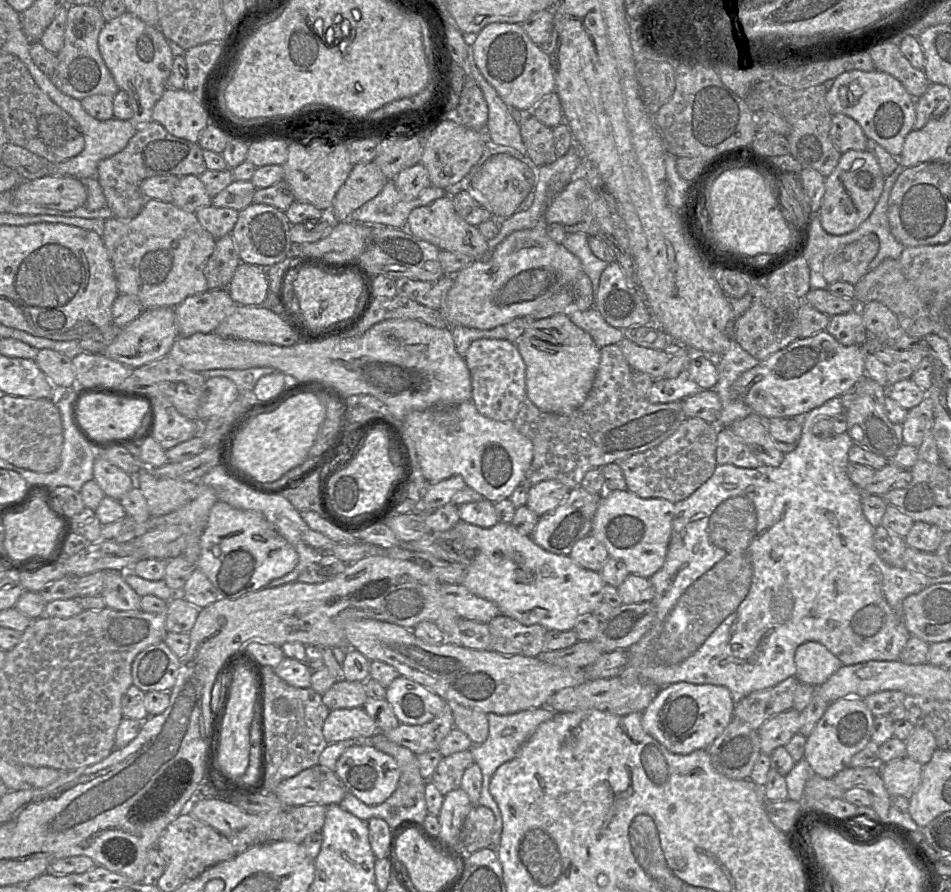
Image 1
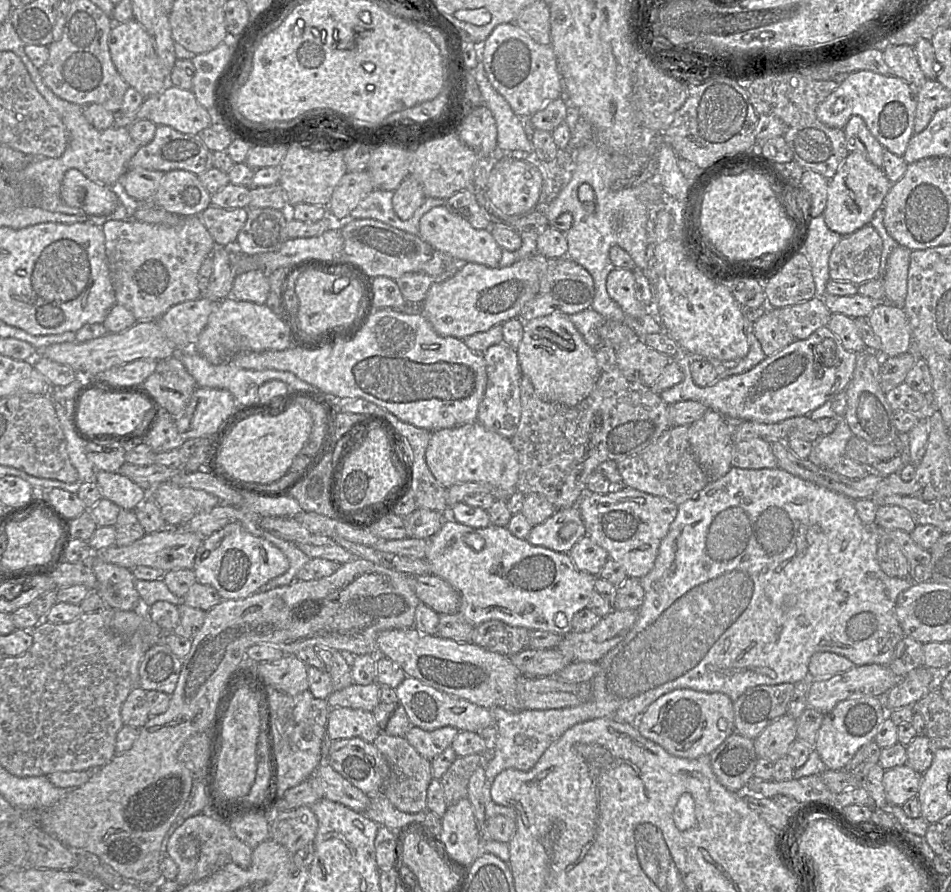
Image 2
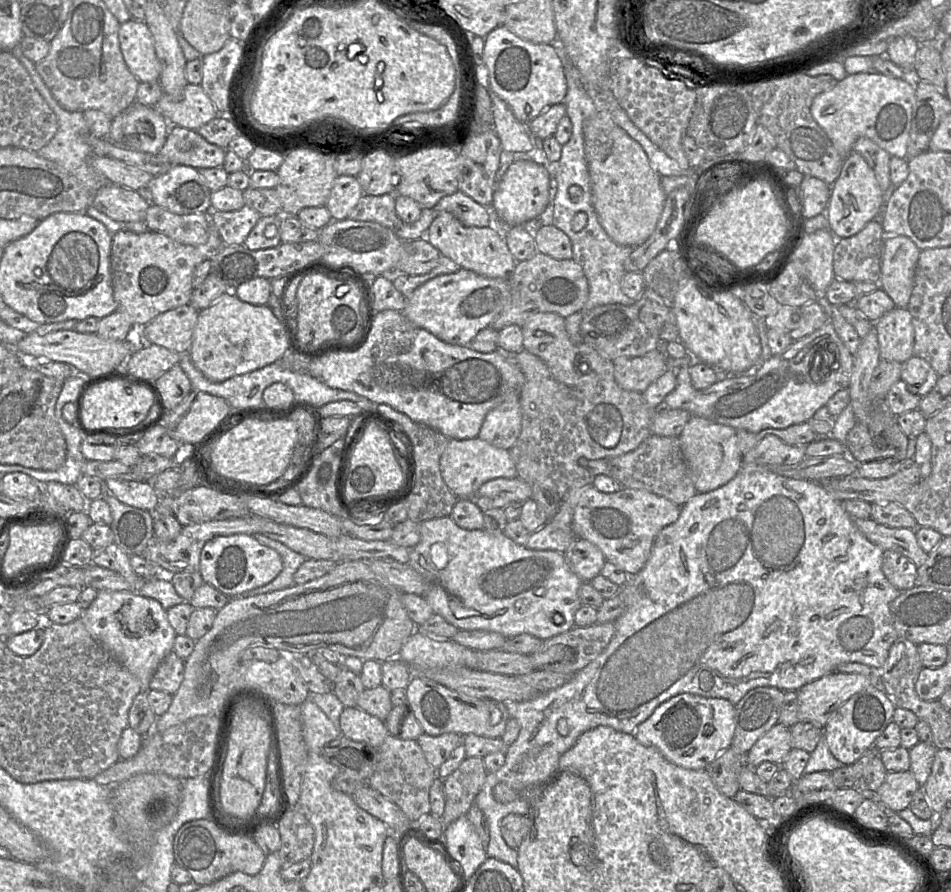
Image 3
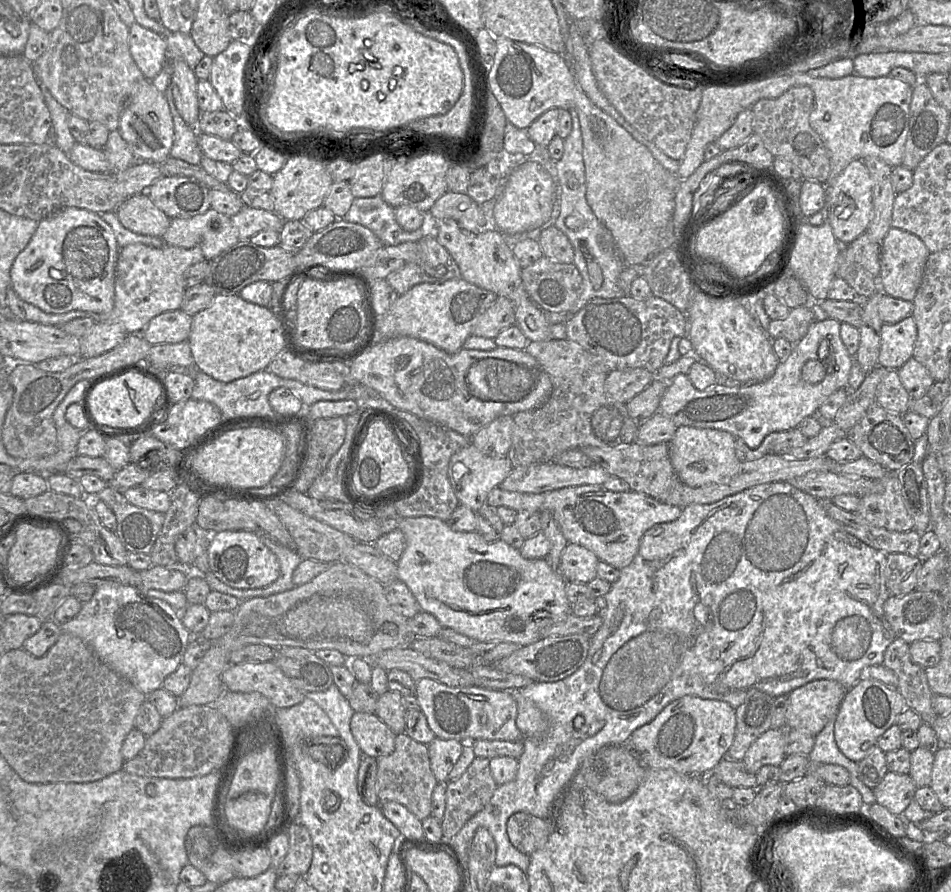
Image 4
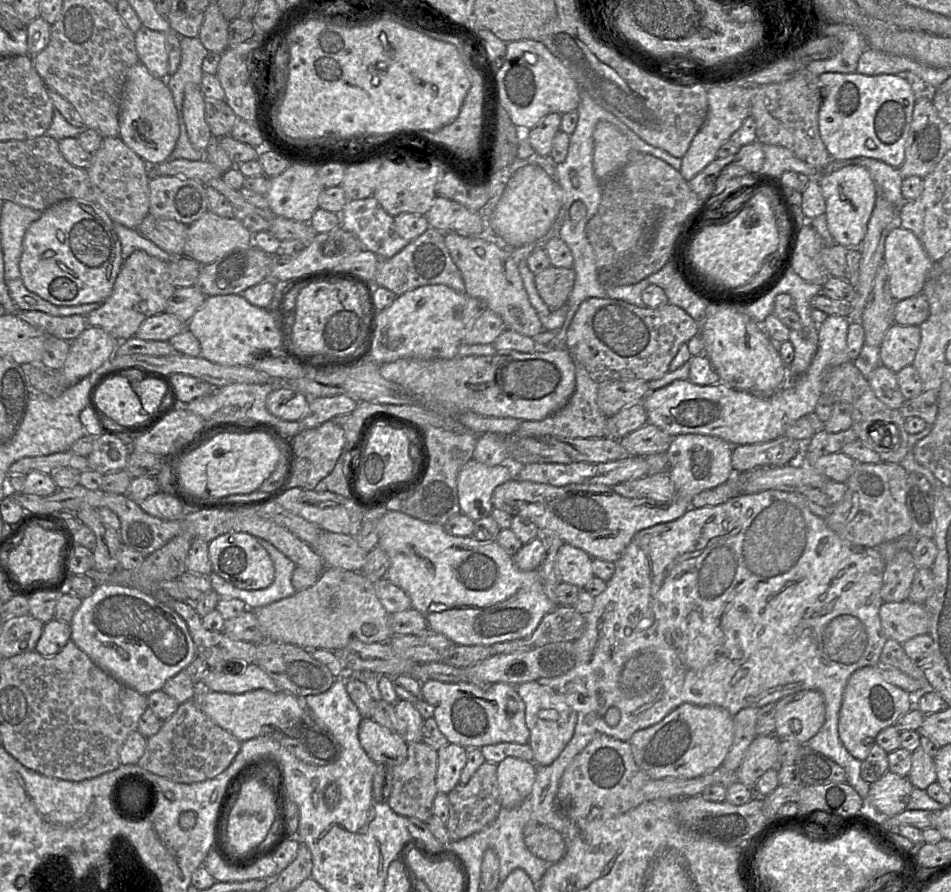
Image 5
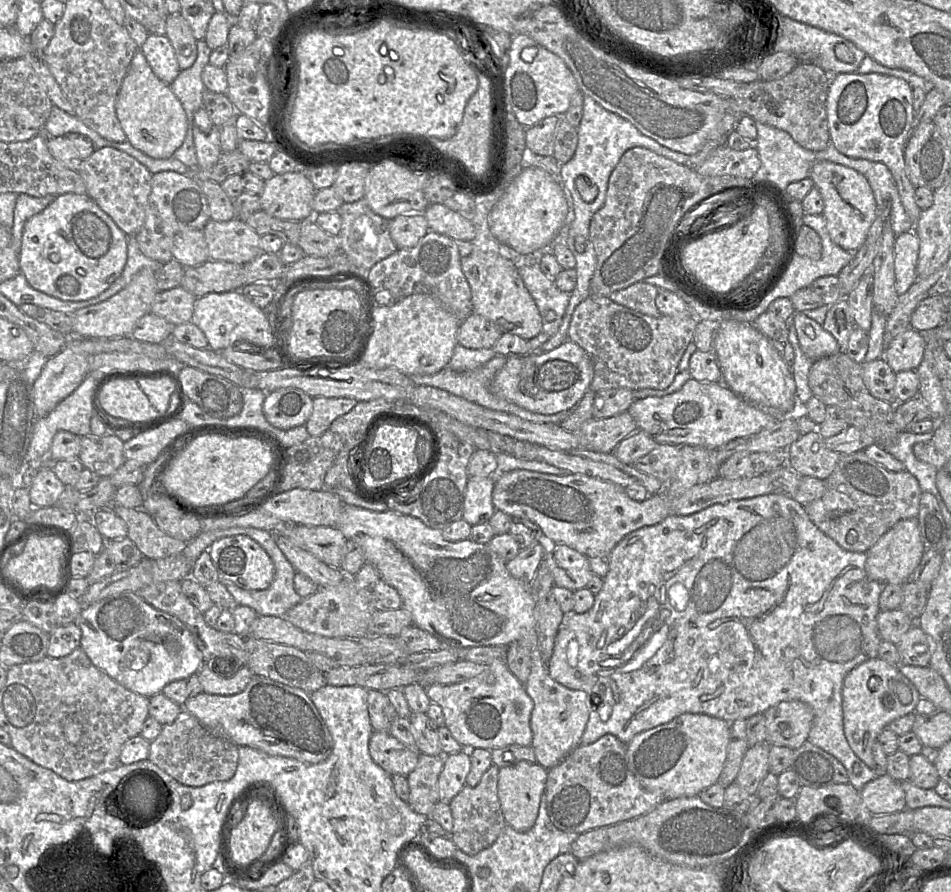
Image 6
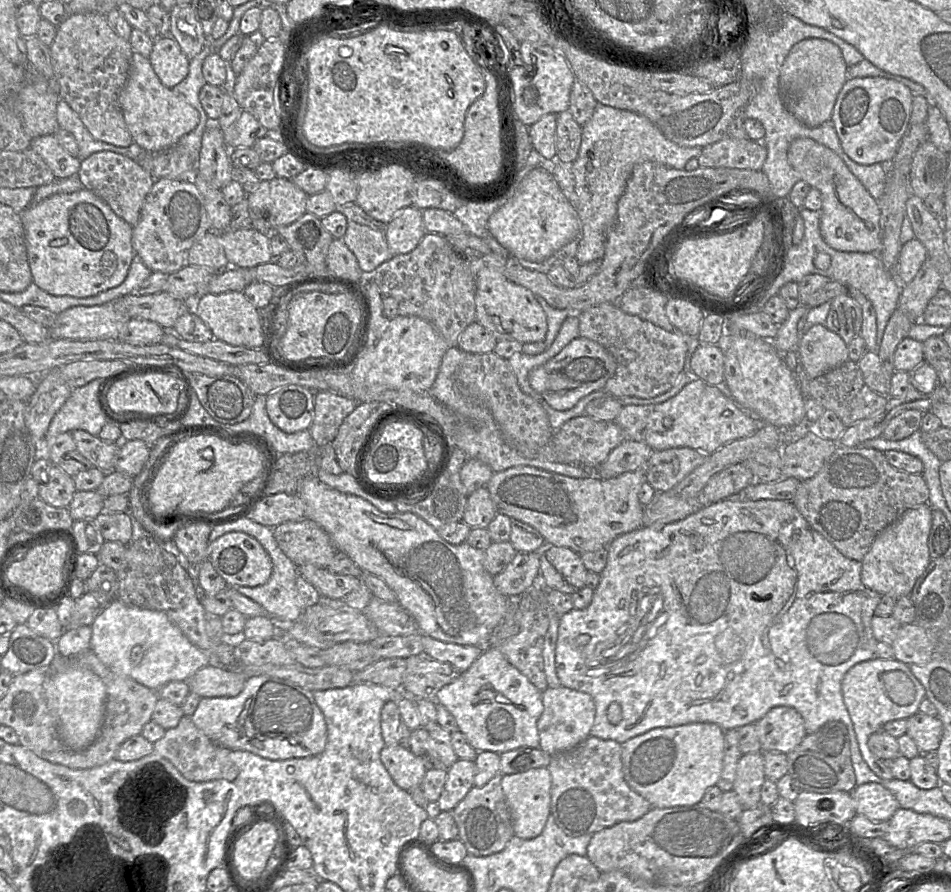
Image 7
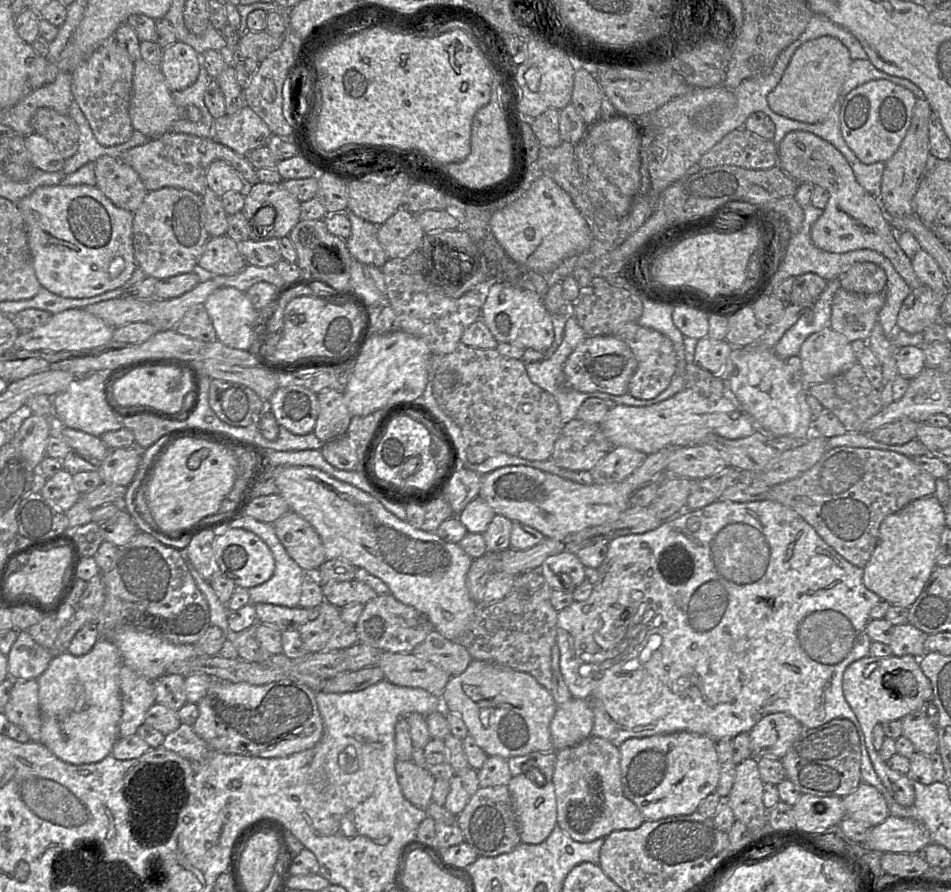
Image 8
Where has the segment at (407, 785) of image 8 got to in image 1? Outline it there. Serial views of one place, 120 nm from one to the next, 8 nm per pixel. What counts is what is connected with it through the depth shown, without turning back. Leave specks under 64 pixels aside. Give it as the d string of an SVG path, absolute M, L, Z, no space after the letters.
M363 707L330 710L322 728L328 744L348 739L369 741L377 732L377 724Z

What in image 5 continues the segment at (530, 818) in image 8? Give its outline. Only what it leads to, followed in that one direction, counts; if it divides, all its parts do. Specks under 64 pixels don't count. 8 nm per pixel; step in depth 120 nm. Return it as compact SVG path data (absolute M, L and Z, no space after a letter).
M507 757L497 764L497 781L503 808L520 805L531 793L536 779L536 764Z

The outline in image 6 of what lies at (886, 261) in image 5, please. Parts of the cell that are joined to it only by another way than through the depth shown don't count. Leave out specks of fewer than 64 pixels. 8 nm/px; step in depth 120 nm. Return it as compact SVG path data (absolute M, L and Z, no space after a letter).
M905 232L895 238L894 273L895 289L898 295L904 294L917 280L919 240L914 232Z

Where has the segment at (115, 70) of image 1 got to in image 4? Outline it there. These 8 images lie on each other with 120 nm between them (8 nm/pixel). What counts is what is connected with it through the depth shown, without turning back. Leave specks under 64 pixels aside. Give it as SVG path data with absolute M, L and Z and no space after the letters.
M137 22L129 27L129 49L138 68L149 81L159 74L167 61L167 42L164 35Z

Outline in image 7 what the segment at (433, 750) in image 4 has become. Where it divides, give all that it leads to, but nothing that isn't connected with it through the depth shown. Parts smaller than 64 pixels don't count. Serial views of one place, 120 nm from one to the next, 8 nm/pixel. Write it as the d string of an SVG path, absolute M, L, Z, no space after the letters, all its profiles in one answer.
M458 759L448 770L436 810L452 811L474 787L476 764L474 761Z

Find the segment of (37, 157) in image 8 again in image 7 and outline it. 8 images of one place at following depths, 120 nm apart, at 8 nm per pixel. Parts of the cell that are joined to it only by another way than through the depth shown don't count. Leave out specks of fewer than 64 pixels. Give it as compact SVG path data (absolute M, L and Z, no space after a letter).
M43 135L33 138L30 148L43 159L56 179L77 175L81 161L71 156L60 145L55 135Z

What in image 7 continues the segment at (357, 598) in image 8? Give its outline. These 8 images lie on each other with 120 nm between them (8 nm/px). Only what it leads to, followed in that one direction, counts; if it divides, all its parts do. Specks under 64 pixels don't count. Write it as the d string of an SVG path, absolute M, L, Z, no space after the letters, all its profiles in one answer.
M306 564L298 567L299 574L311 583L322 598L343 599L361 584L361 577L338 575L328 568Z

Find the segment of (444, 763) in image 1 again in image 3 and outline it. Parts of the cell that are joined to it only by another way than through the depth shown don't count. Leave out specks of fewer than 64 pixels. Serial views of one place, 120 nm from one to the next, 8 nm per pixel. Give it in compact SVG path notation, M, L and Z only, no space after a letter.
M466 757L452 774L443 779L445 809L440 820L444 828L467 815L487 774L482 757Z

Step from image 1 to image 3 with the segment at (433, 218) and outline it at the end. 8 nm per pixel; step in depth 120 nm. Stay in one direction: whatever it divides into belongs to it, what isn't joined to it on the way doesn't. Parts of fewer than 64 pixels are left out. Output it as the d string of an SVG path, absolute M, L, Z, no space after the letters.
M448 212L438 213L425 237L441 255L451 259L460 268L488 278L509 279L517 263L508 249L501 230L495 226L483 228L466 226Z

